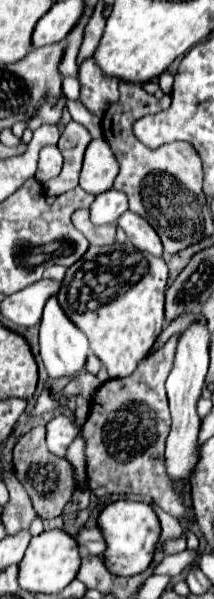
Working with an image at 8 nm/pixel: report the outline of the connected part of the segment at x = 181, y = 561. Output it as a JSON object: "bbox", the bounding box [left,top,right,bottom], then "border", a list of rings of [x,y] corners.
{"bbox":[154,549,196,577],"border":[[[189,549],[177,554],[167,555],[163,561],[155,567],[154,574],[168,575],[170,577],[180,575],[182,571],[192,563],[196,555],[196,551]]]}

